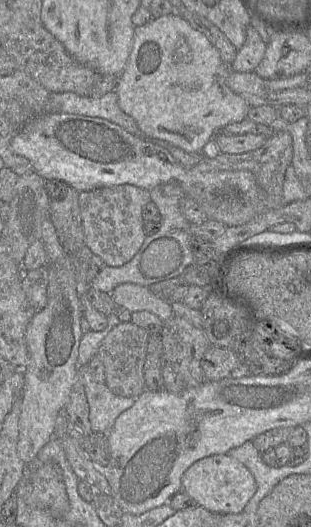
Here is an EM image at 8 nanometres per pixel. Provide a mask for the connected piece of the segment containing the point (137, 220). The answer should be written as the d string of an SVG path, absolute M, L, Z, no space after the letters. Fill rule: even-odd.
M130 184L97 188L79 192L79 207L86 247L99 256L106 266L120 267L128 263L140 250L146 234L143 229L143 208L151 202L150 191Z

